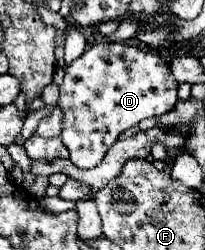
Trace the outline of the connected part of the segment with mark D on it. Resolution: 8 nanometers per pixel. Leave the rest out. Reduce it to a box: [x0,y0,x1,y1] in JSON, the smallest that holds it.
[58,41,178,169]

